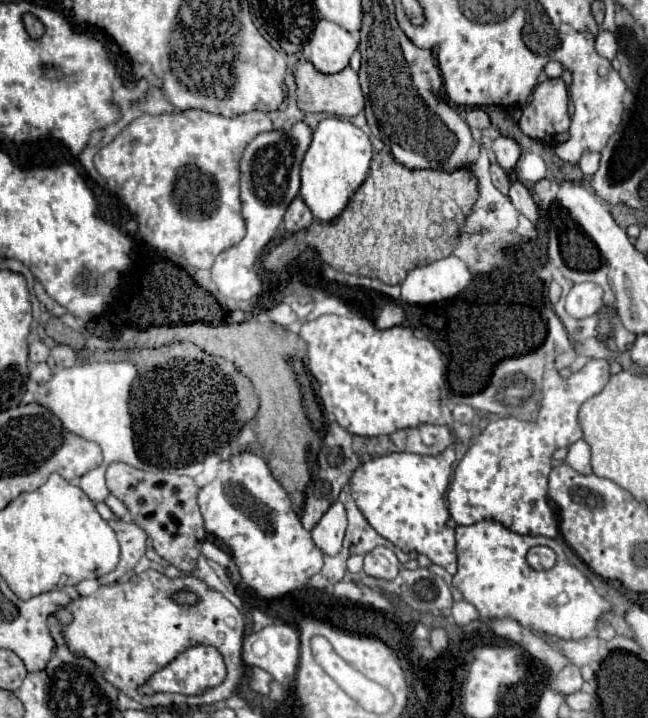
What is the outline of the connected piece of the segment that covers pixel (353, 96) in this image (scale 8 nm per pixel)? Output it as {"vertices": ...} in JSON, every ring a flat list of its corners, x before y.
{"vertices":[[308,58,298,60,294,66,294,78,298,86,298,108,304,112,326,112,336,116,356,116,364,108,364,96,360,90,358,74,346,66,342,72,334,76,326,76,324,72,318,72]]}

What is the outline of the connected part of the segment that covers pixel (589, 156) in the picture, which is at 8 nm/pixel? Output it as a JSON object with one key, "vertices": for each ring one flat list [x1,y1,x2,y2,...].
{"vertices":[[584,152,582,160,580,160,580,168,586,176,592,176,594,172,598,172,598,160,600,160,600,154,598,152]]}

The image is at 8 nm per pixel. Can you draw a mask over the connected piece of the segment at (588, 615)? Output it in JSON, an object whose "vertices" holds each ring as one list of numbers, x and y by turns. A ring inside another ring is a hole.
{"vertices":[[482,520,472,526,456,526,456,554,458,572,452,584,462,592,464,600,478,610,484,622,508,618,530,630,578,640,592,634,596,620,610,610,610,604,594,590,592,582,568,562,562,546,552,538,524,536,510,532,496,520],[536,544,550,546,556,552,558,562,554,568,534,570,526,562,526,552]]}

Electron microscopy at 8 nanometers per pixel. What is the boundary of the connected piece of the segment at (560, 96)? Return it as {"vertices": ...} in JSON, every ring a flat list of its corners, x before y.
{"vertices":[[562,78,544,80,534,88,518,126,526,136,544,144,555,145,568,139,568,92]]}

